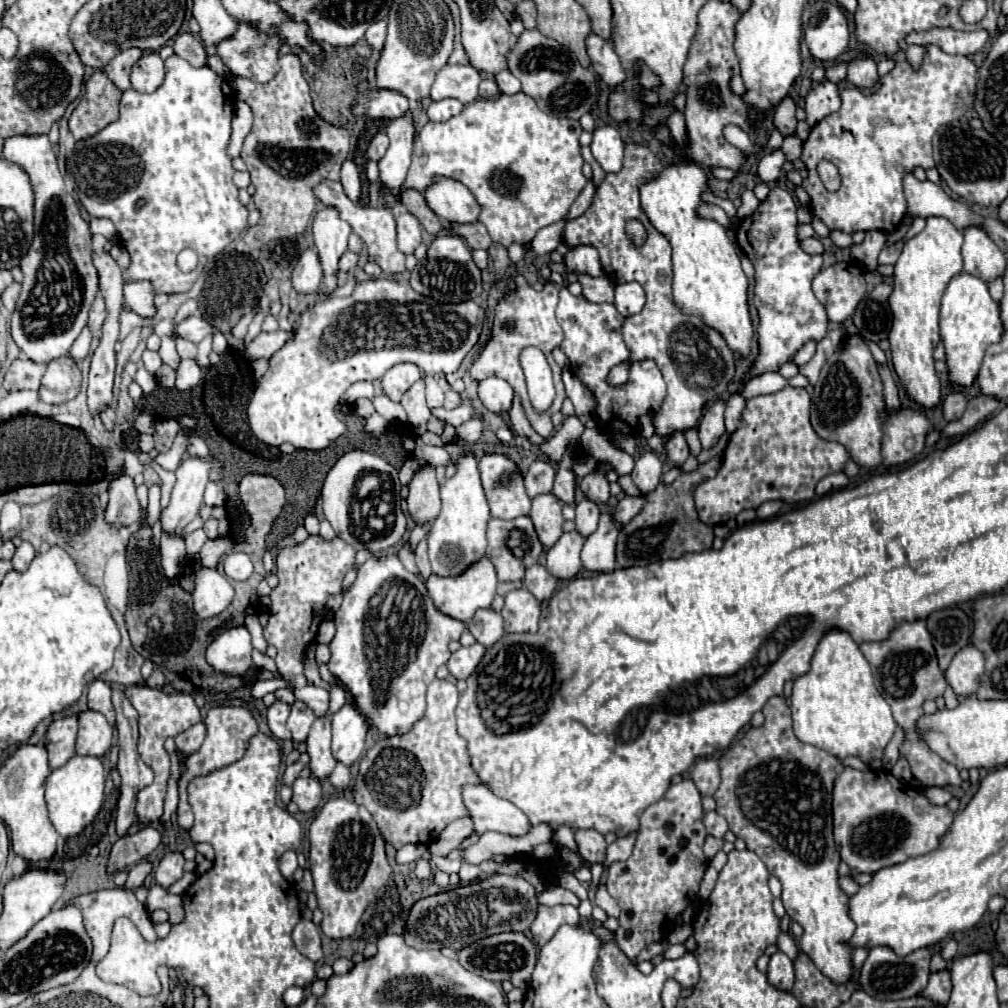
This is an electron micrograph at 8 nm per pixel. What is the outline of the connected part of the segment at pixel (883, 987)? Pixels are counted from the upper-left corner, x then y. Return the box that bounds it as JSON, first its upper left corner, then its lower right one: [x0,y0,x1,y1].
[859,946,931,1000]

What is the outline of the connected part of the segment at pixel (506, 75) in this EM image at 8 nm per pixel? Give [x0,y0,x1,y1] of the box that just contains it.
[495,70,521,94]

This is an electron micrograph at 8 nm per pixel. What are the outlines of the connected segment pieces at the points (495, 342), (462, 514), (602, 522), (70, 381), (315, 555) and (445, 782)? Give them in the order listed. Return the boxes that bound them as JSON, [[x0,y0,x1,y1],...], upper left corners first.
[[469,276,565,436],[427,452,489,576],[581,512,623,572],[39,356,81,404],[263,536,357,716],[353,680,483,848]]

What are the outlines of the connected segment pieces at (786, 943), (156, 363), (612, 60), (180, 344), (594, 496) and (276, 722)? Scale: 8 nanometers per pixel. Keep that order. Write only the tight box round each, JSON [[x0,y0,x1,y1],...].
[[777,932,799,960],[143,350,161,372],[587,32,627,88],[177,340,197,358],[581,462,613,504],[267,700,289,740]]

